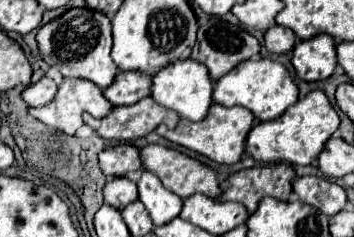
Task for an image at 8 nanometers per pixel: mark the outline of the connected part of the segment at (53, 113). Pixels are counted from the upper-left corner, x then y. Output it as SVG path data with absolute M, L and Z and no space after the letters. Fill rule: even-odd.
M64 78L56 98L42 108L30 108L30 114L46 126L72 136L84 124L84 112L104 118L112 108L114 106L104 98L94 82L82 78Z

